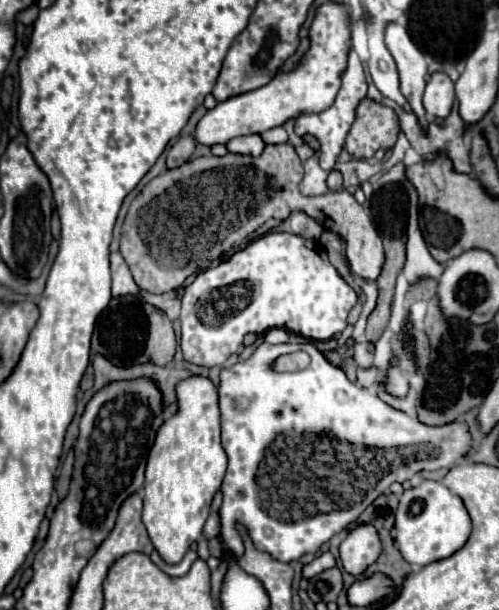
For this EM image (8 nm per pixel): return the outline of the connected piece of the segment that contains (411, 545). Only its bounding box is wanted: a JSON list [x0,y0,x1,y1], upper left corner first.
[395,480,471,566]

